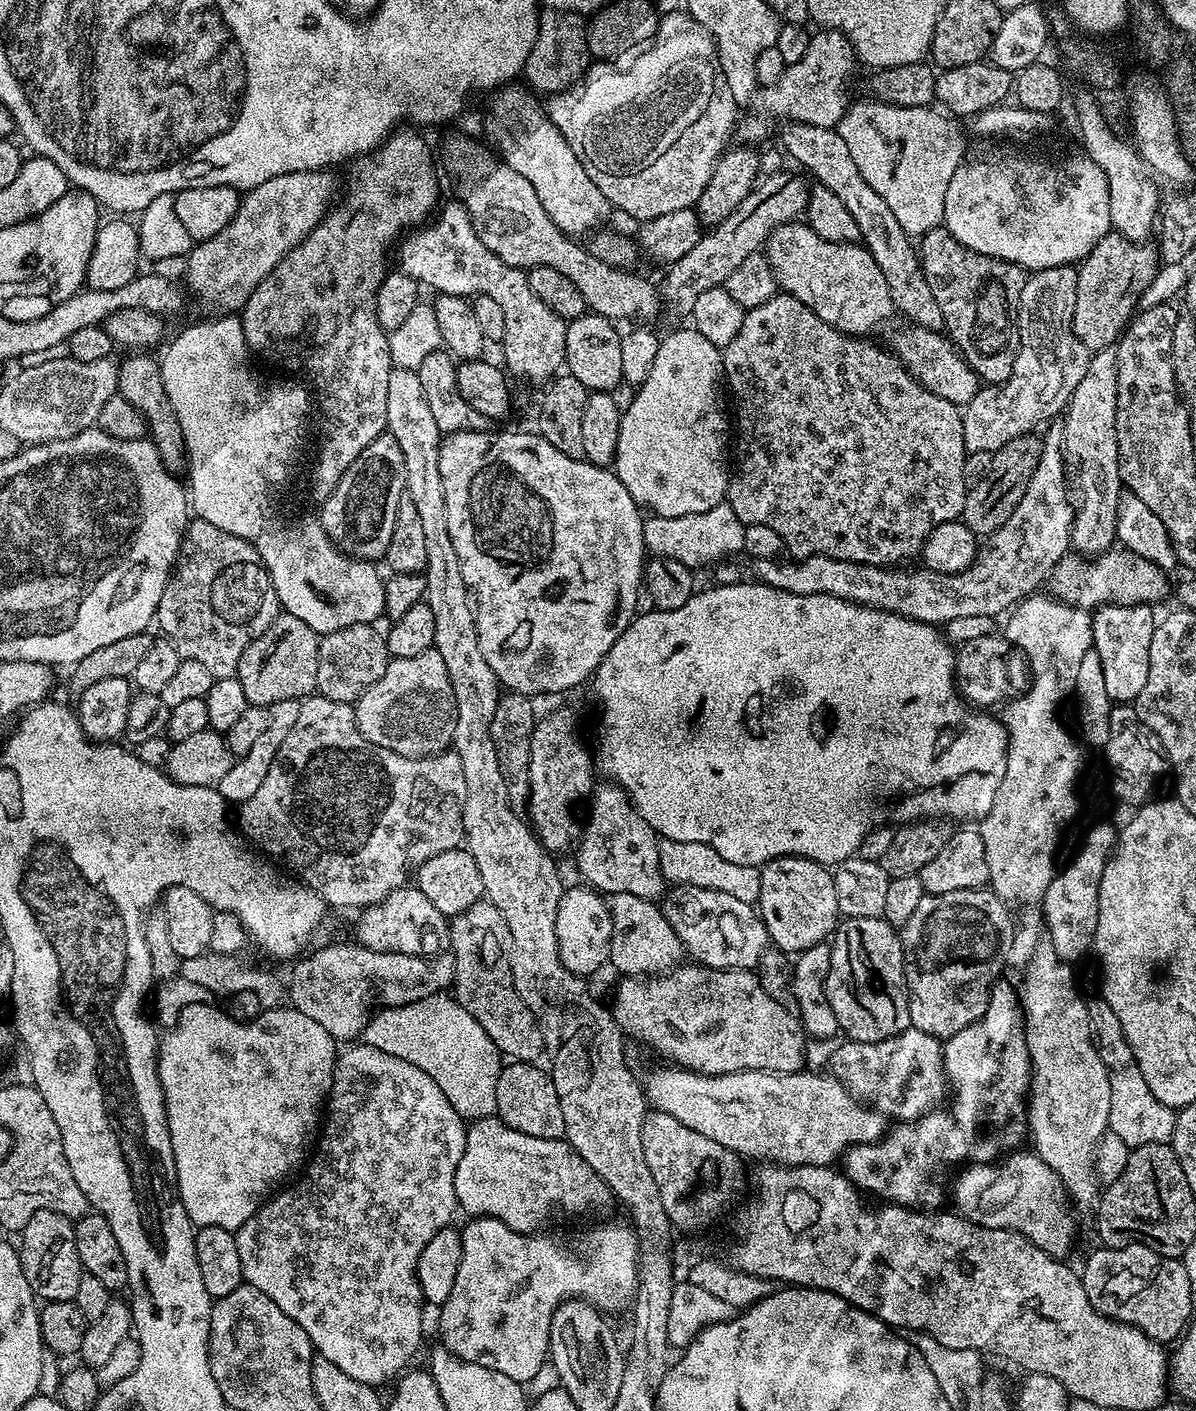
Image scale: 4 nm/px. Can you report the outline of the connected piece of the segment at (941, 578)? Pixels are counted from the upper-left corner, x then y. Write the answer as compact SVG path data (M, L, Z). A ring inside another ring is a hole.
M1060 426L1047 429L1048 436L1043 437L1042 454L1038 458L1038 466L1034 466L1034 474L1030 474L1030 486L1026 486L1026 494L1022 494L1022 502L1006 518L1006 522L987 537L988 544L979 549L975 562L958 574L942 574L931 572L928 568L917 566L885 566L883 564L859 564L846 562L838 558L811 556L805 560L792 558L780 560L757 560L754 567L763 583L772 588L781 588L794 594L830 594L843 600L852 600L856 604L864 604L868 608L881 608L911 620L921 620L924 624L945 626L954 618L973 617L974 615L990 615L999 617L999 612L1007 613L1021 600L1033 595L1036 588L1051 575L1056 563L1069 555L1072 543L1072 521L1074 519L1074 500L1068 496L1068 476L1064 473L1066 457L1064 455L1064 430Z

